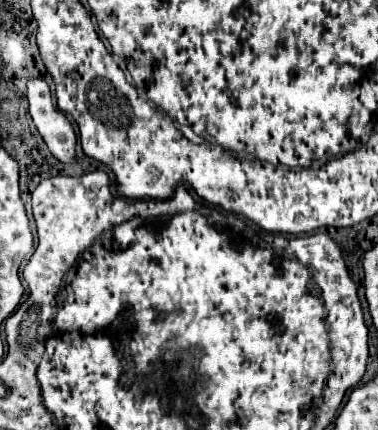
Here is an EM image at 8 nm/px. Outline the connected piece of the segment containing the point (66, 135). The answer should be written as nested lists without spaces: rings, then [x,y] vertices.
[[[31,78],[27,82],[27,100],[31,118],[43,136],[49,152],[63,164],[75,160],[75,146],[77,136],[71,122],[65,118],[63,112],[55,110],[51,102],[49,84],[43,78]]]

